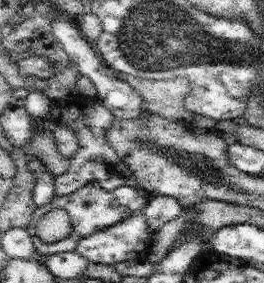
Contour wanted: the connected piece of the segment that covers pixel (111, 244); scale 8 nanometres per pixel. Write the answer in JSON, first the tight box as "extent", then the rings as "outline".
{"extent":[74,211,154,266],"outline":[[[139,211],[138,213],[130,213],[120,223],[109,225],[106,229],[101,229],[96,233],[91,233],[88,237],[83,237],[78,242],[74,252],[83,255],[93,263],[104,263],[104,265],[110,266],[113,263],[130,259],[144,261],[149,253],[153,235],[154,229],[148,227],[144,212]]]}

